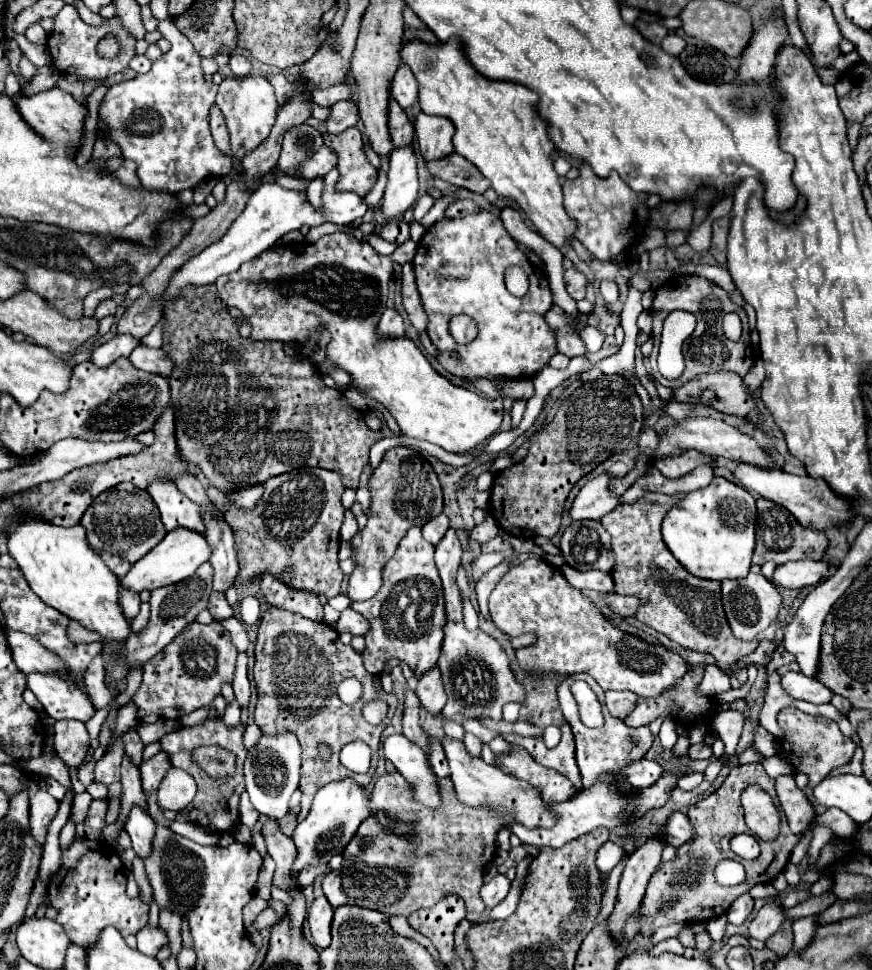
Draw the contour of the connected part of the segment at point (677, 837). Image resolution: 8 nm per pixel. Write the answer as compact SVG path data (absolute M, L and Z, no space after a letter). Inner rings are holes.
M673 812L665 822L663 834L667 836L667 844L683 846L693 840L695 828L691 826L691 820L687 820L687 816L683 812Z

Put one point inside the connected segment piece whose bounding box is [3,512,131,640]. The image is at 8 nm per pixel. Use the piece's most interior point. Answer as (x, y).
(58, 562)

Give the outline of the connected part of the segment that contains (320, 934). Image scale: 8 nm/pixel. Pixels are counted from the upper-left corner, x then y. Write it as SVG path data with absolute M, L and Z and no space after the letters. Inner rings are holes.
M319 896L311 902L309 914L307 914L307 924L311 930L311 940L317 948L327 948L331 944L331 920L333 920L333 908L327 902L325 896Z

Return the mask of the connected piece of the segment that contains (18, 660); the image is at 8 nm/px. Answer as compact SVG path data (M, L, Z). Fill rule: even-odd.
M5 628L5 638L17 668L25 674L29 672L55 672L67 678L67 666L47 648L43 648L33 636L23 632L13 632Z

